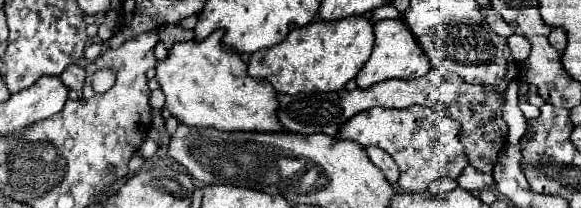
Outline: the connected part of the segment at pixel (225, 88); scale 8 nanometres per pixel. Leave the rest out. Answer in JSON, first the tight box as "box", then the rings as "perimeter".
{"box":[155,29,283,131],"perimeter":[[[223,29],[203,41],[177,41],[167,59],[157,61],[155,79],[165,93],[165,109],[191,127],[215,127],[219,131],[283,131],[277,119],[277,99],[271,83],[251,79],[239,53],[223,45]]]}

